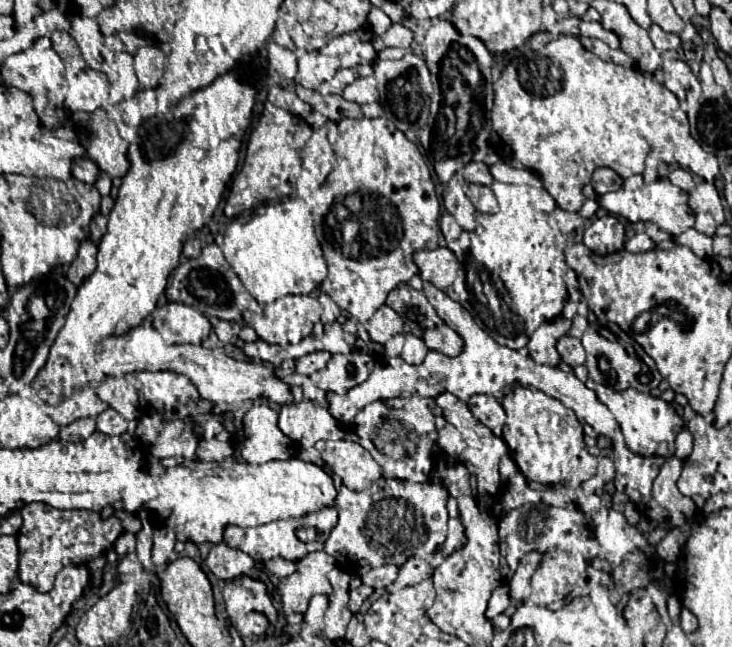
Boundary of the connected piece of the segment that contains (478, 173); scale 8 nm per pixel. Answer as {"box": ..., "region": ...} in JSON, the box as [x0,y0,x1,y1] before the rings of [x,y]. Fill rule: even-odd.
{"box":[460,161,492,185],"region":[[[470,161],[460,169],[460,175],[464,177],[466,183],[478,183],[478,185],[490,185],[492,177],[488,173],[488,167],[484,163]]]}

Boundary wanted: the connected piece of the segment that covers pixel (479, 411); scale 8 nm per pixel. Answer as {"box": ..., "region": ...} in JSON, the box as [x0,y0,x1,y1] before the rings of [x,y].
{"box":[468,395,506,437],"region":[[[474,395],[472,399],[468,399],[468,407],[470,407],[472,415],[492,431],[494,437],[502,435],[502,425],[506,421],[506,415],[504,415],[504,409],[500,407],[500,403],[494,401],[494,397]]]}

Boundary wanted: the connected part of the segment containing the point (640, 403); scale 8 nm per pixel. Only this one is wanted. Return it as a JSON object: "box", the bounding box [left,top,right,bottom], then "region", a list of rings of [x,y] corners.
{"box":[594,385,682,457],"region":[[[596,385],[594,391],[596,391],[596,397],[600,399],[600,403],[604,403],[614,413],[614,417],[620,423],[620,429],[624,433],[626,447],[632,453],[644,455],[644,457],[654,457],[654,455],[672,457],[674,455],[674,437],[682,429],[682,421],[674,413],[672,405],[664,403],[662,399],[654,399],[646,393],[640,393],[636,389],[616,391],[616,389],[610,389],[604,385]]]}

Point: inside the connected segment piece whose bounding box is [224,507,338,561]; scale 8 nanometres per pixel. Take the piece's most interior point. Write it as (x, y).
(291, 539)

